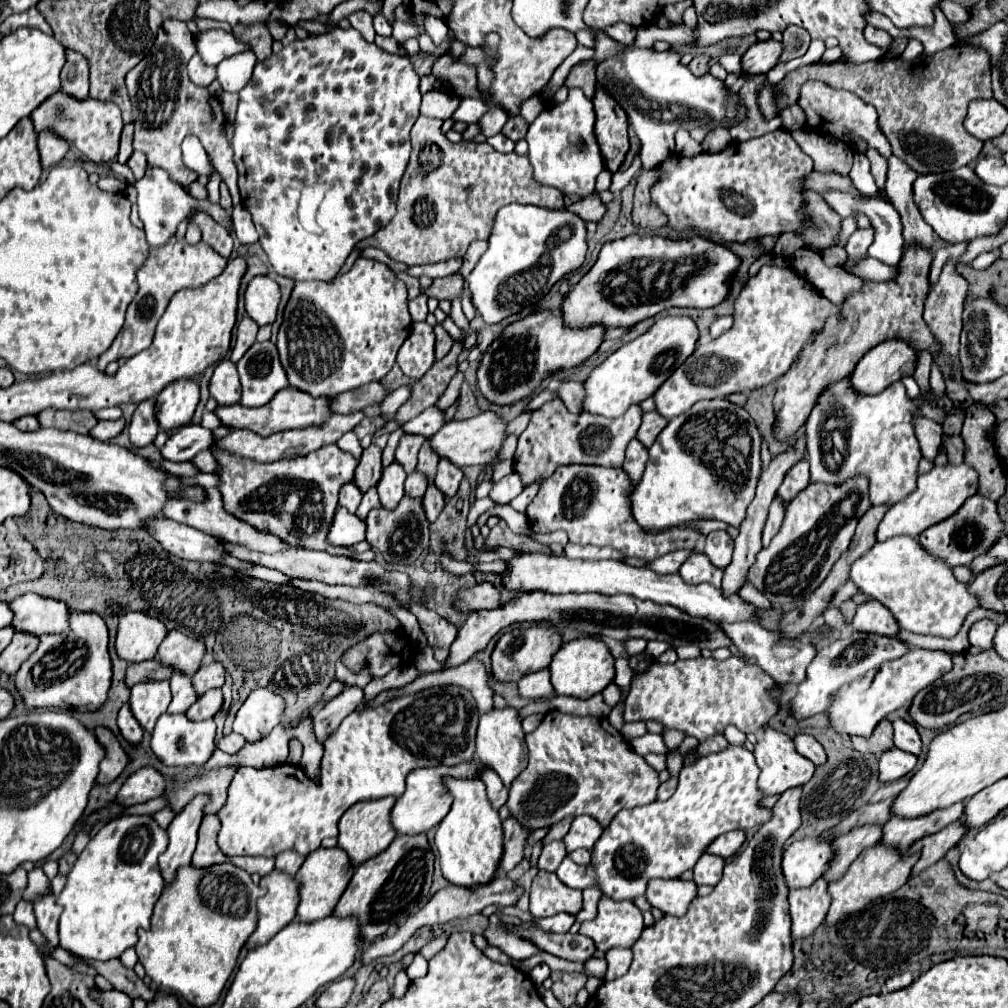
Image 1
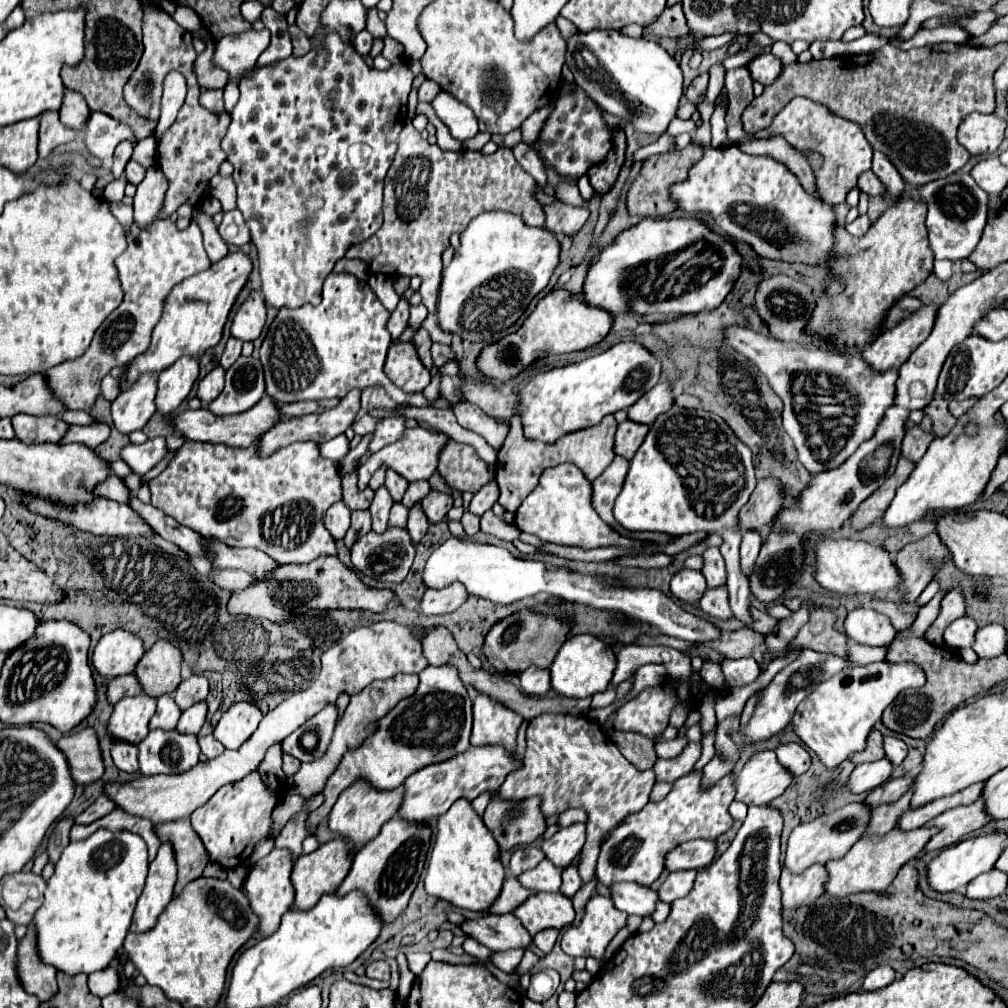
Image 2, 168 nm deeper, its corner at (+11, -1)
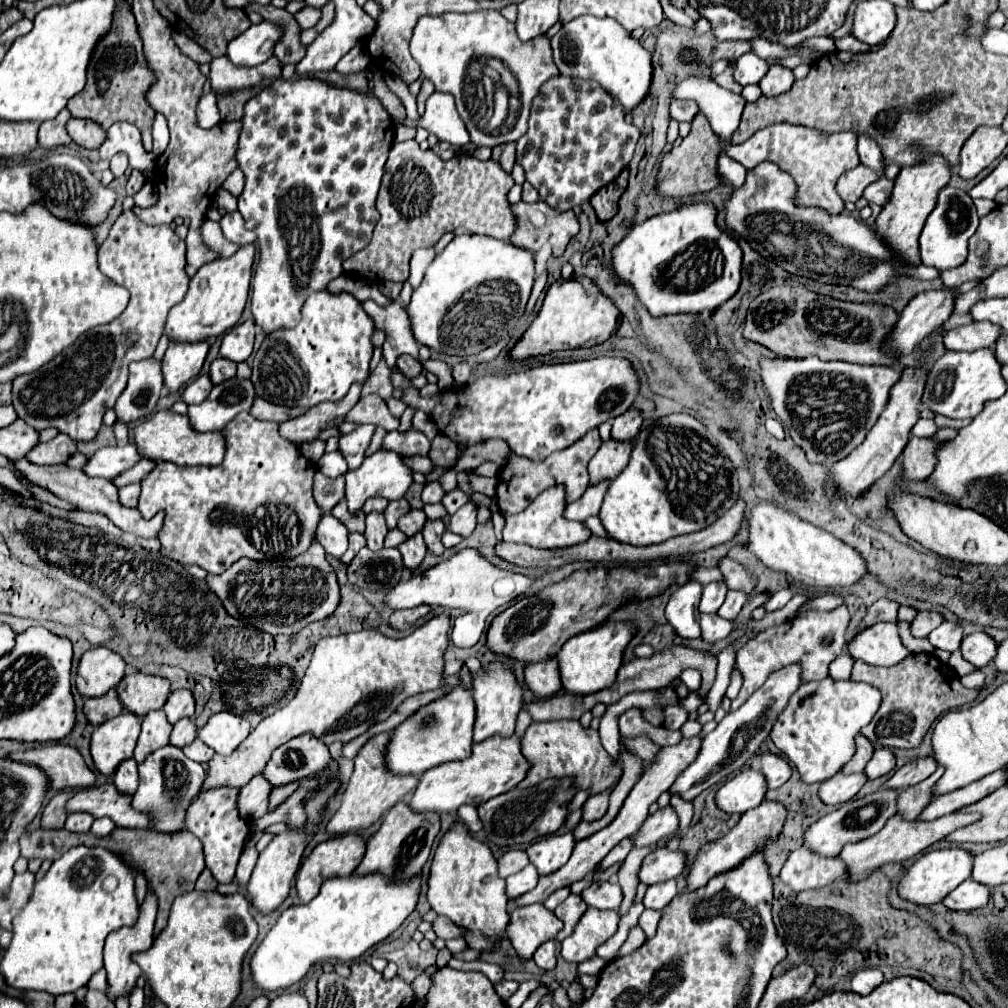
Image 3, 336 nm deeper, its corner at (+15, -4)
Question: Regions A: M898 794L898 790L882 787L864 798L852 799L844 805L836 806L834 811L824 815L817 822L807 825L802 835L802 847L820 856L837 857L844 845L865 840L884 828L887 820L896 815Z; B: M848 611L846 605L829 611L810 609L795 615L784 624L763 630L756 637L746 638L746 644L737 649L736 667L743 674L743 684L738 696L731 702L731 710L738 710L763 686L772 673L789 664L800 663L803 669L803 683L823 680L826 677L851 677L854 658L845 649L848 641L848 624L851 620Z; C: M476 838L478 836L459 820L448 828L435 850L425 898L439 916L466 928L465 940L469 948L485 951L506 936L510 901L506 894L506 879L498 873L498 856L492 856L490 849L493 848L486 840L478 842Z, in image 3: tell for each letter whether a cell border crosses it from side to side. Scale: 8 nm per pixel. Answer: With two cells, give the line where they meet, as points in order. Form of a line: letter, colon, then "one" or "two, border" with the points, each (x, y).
A: one
B: two, border (846, 650), (828, 666), (829, 676)
C: one

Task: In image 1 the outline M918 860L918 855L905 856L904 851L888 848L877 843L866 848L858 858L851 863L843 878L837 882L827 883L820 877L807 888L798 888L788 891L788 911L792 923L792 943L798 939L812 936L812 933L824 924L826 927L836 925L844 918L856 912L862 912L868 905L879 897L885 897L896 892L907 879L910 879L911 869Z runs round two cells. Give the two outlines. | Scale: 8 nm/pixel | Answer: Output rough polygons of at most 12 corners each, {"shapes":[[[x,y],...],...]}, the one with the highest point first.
{"shapes":[[[880,843],[828,883],[824,925],[862,912],[910,879],[918,855]],[[820,877],[788,891],[792,943],[824,924],[832,901]]]}

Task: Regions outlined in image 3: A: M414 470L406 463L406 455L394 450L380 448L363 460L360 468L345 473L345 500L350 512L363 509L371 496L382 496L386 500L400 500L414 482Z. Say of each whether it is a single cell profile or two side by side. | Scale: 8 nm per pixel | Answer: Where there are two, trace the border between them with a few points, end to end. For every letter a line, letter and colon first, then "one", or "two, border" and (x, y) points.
A: one

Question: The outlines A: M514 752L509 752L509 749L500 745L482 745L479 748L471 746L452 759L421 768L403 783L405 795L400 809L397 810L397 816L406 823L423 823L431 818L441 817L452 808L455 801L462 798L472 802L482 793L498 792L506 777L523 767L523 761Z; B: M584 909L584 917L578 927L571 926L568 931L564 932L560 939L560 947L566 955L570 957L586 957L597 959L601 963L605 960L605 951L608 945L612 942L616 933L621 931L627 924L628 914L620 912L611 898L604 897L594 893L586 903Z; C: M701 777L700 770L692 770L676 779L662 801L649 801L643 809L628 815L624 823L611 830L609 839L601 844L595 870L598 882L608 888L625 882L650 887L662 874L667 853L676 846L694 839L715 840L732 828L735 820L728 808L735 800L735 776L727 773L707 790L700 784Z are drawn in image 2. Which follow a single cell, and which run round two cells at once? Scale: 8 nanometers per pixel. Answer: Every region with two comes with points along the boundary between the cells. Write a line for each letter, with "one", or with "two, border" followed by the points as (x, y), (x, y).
A: one
B: one
C: one

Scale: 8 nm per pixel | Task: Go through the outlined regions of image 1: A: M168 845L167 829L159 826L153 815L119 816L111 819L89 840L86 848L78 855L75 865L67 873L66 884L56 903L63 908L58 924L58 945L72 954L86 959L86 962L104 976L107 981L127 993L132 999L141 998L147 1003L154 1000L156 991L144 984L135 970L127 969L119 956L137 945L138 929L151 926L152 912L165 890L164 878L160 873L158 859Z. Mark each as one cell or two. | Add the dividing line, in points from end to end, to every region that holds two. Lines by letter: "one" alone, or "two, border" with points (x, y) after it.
A: two, border (118, 958), (110, 957), (104, 960), (86, 959)

